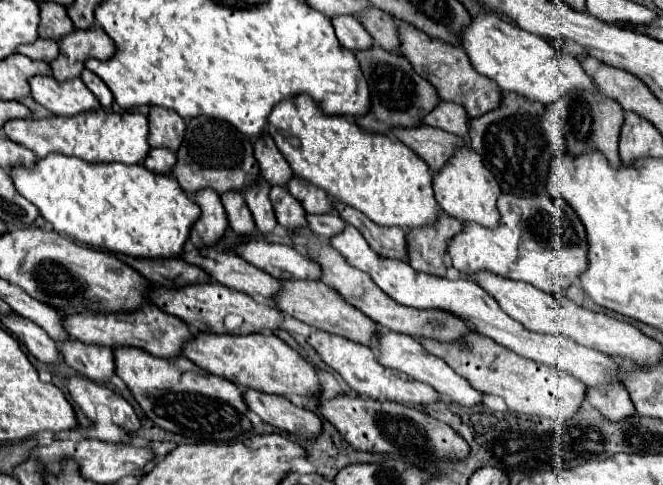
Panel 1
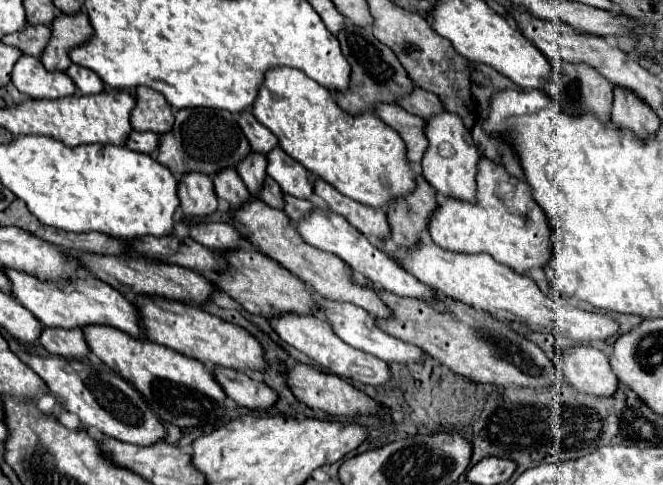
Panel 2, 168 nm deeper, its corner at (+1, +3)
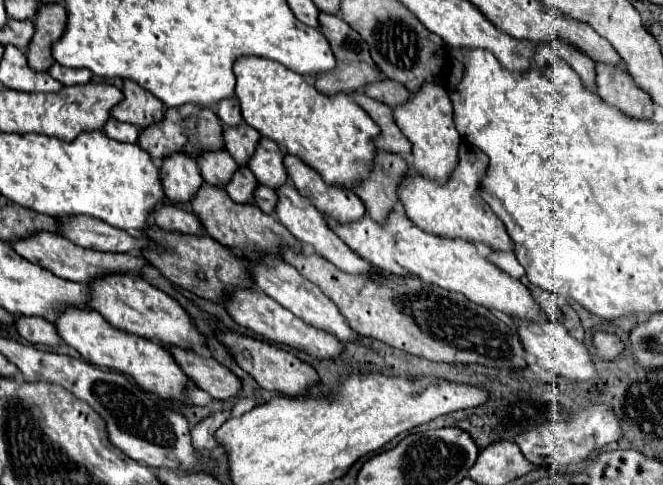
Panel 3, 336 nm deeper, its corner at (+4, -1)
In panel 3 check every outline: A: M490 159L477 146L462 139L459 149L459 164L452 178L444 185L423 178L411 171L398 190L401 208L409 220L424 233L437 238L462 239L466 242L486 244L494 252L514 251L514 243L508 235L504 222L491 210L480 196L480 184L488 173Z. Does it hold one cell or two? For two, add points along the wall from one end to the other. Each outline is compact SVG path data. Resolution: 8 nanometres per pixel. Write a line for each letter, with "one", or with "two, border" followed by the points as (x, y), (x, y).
A: one

